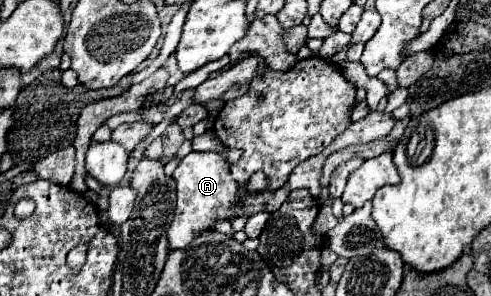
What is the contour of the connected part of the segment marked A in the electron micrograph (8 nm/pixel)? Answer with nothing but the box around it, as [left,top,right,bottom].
[168,151,238,249]

